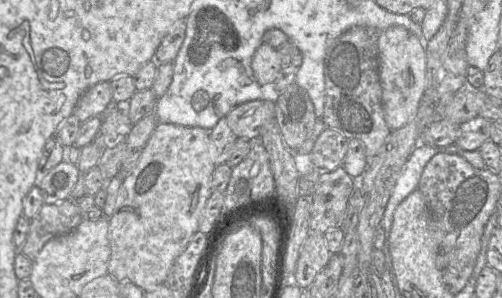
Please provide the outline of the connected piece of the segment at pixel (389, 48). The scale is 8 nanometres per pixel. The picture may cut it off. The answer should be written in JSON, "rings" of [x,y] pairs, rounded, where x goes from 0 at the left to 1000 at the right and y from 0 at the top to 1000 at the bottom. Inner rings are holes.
{"rings":[[[779,87],[757,111],[753,174],[767,406],[777,436],[787,440],[819,403],[847,309],[849,174],[837,134],[799,87]]]}

